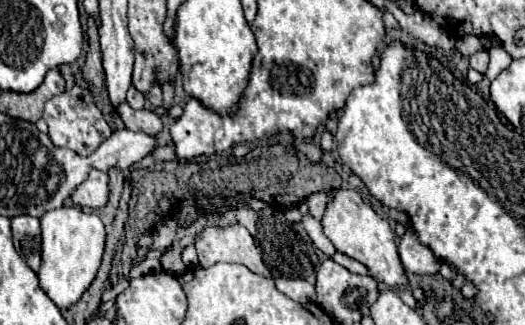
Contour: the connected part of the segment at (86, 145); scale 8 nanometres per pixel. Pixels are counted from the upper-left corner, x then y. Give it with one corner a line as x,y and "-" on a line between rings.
78,85
72,87
70,91
64,91
62,95
52,97
46,103
46,107
44,107
44,121
50,127
48,135
50,135
50,139
52,139
52,143
56,147
68,147
68,149
76,151
82,157
92,155
100,147
100,143
112,135
112,129
108,127
102,111
96,107
90,91
82,89

